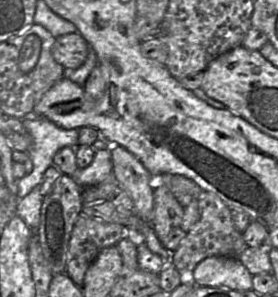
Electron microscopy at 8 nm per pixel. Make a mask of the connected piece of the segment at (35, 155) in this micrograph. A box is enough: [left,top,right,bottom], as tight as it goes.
[17,115,79,198]

